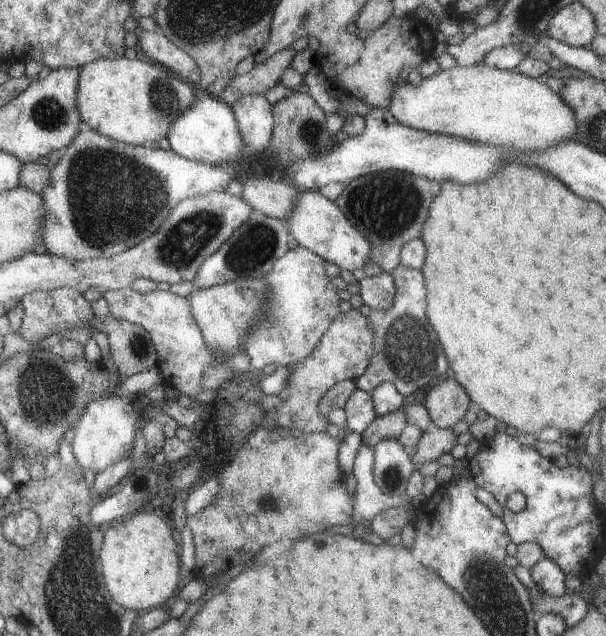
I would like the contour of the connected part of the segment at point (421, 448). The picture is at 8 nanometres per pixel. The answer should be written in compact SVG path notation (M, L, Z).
M433 423L422 430L419 441L415 443L412 451L409 451L409 459L413 463L413 469L421 467L427 461L436 460L442 454L449 453L457 444L457 436L450 428L439 429Z

